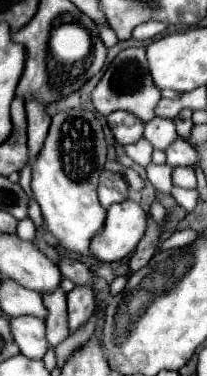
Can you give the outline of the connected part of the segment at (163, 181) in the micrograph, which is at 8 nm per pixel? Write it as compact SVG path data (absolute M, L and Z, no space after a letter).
M151 164L151 166L147 166L147 180L153 184L155 190L159 190L163 194L171 192L171 188L173 188L171 174L173 174L173 166L169 166L169 164L161 164L161 166Z

